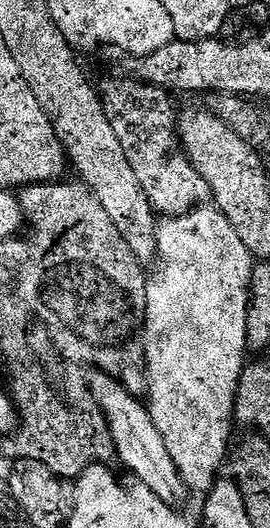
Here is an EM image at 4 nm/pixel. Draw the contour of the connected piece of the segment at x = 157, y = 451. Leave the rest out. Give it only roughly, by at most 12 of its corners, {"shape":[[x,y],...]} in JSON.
{"shape":[[115,375],[89,384],[117,461],[164,504],[188,491],[149,409]]}

